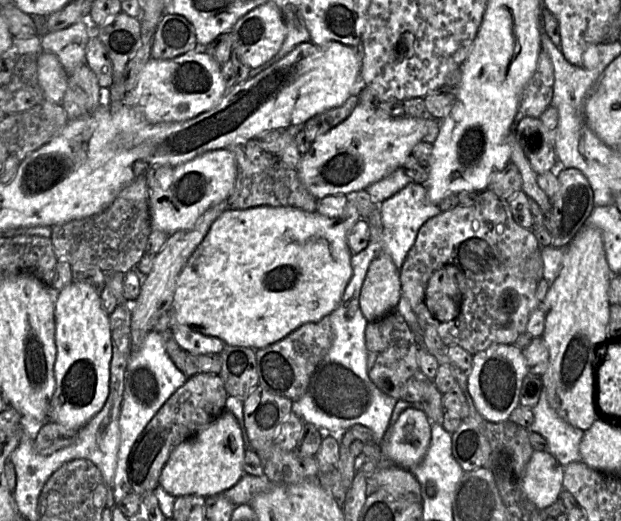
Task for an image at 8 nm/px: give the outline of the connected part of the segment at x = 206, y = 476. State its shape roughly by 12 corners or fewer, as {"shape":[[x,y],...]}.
{"shape":[[228,410],[180,443],[159,486],[222,494],[243,476],[246,436]]}

